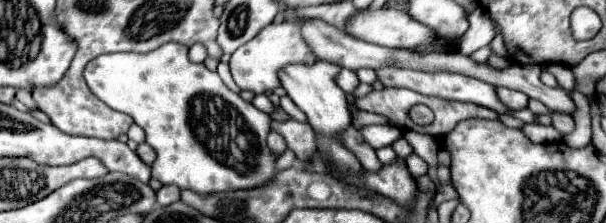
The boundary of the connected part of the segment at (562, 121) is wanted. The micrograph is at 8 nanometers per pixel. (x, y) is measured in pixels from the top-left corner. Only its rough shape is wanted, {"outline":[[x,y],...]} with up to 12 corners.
{"outline":[[553,114],[553,126],[569,134],[575,124],[567,114]]}

